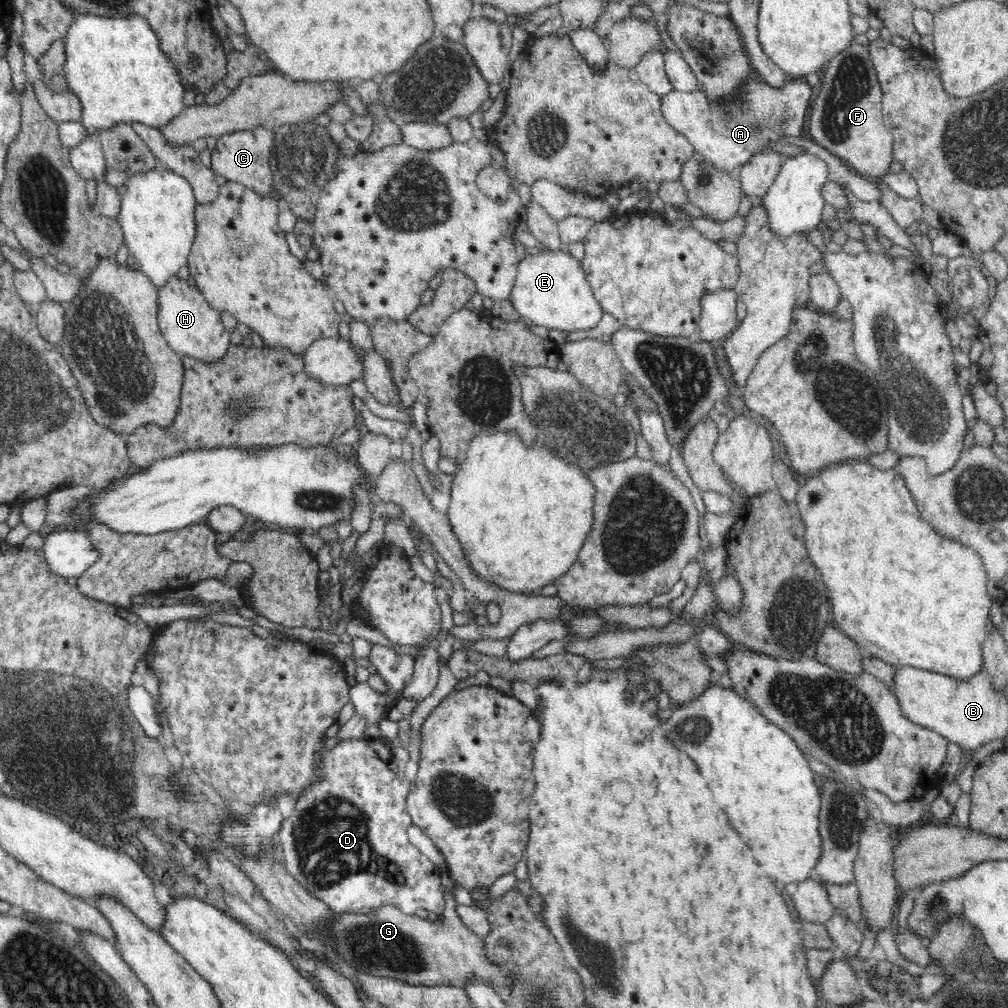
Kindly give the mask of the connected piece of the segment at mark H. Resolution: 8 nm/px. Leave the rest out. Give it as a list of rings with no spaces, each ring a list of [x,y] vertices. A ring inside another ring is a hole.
[[[174,276],[165,285],[158,287],[157,293],[159,329],[174,353],[204,362],[216,362],[224,358],[228,344],[231,344],[230,333],[220,319],[221,312],[208,305],[209,302],[196,285],[192,286],[187,280],[179,280]]]

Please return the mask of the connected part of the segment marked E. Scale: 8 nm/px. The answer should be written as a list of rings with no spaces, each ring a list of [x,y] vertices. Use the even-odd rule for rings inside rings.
[[[565,247],[558,250],[544,249],[536,255],[526,255],[520,260],[516,274],[516,282],[510,294],[510,301],[515,310],[536,324],[547,329],[562,330],[564,332],[576,330],[592,330],[604,309],[594,297],[586,273],[582,269],[581,262],[570,255]]]

